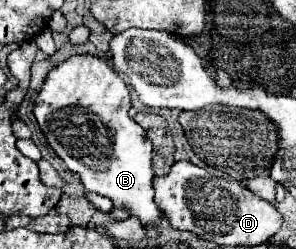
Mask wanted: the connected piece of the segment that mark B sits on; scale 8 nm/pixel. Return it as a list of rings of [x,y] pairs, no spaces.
[[[82,54],[70,56],[56,68],[52,68],[36,96],[34,102],[34,116],[52,146],[52,150],[66,162],[66,166],[76,172],[86,190],[108,196],[114,206],[122,206],[130,210],[142,224],[152,224],[162,218],[158,206],[154,202],[154,188],[152,188],[152,142],[148,140],[142,126],[138,126],[130,116],[128,110],[132,108],[132,96],[126,82],[98,56]]]

